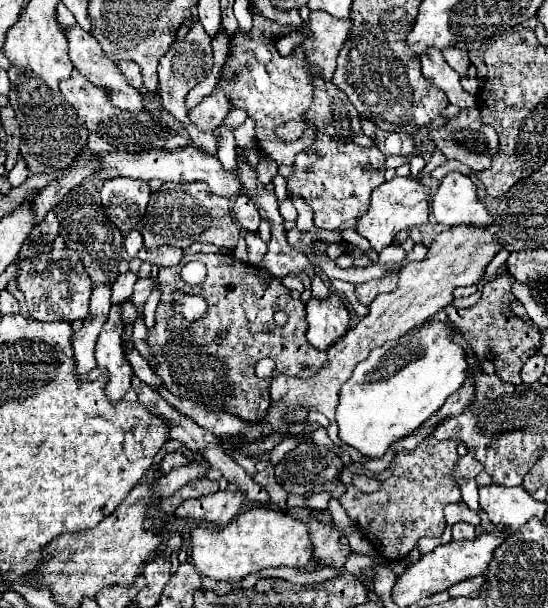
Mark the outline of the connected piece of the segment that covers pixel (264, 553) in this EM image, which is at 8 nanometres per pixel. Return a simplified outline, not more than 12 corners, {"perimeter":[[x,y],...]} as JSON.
{"perimeter":[[255,506],[191,532],[201,576],[305,568],[309,528]]}

